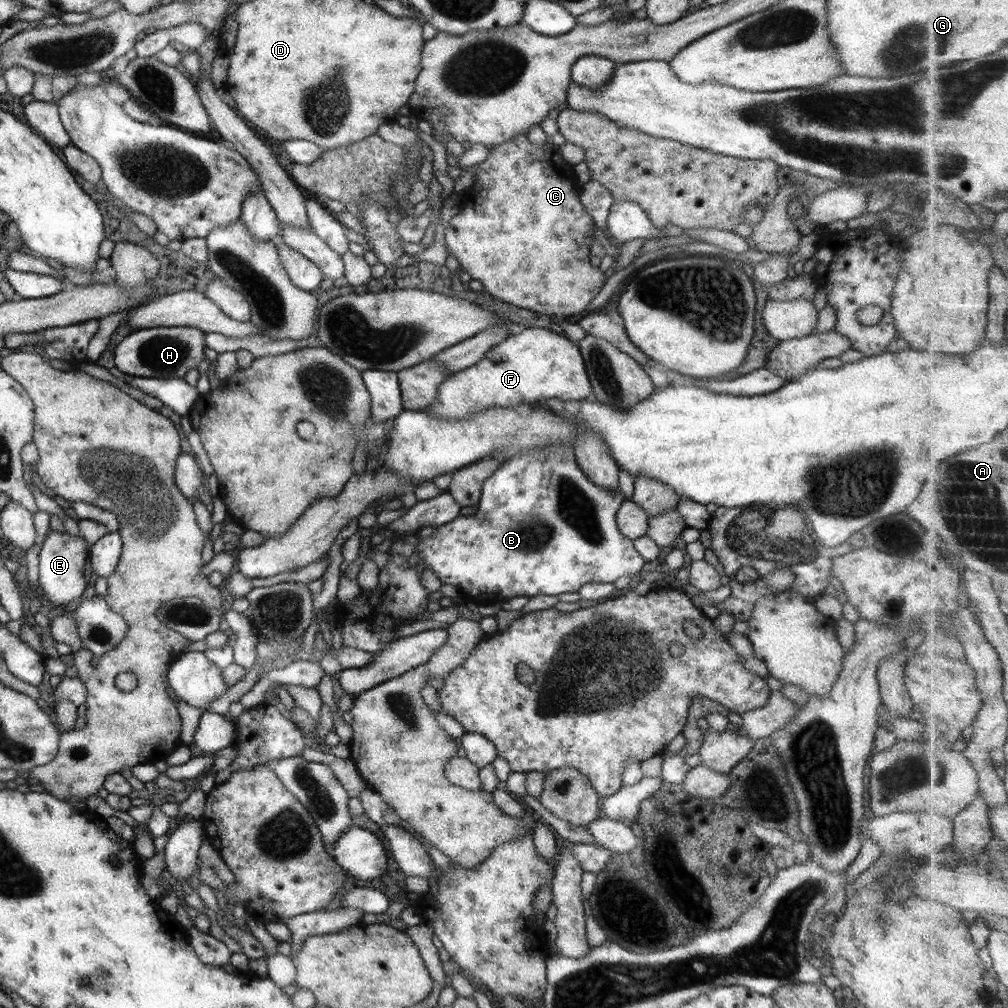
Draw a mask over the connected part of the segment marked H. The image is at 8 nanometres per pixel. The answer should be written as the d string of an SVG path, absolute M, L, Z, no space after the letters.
M149 327L126 335L114 349L114 367L134 377L183 378L203 360L203 331L195 327Z

